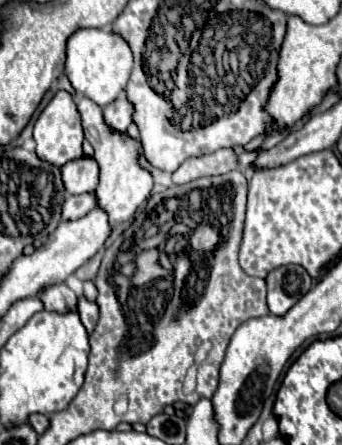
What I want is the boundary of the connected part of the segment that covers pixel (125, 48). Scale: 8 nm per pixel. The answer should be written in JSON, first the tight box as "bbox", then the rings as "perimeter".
{"bbox":[65,27,133,107],"perimeter":[[[111,27],[77,29],[67,41],[65,73],[71,85],[77,91],[83,91],[89,99],[93,99],[101,107],[109,105],[123,93],[131,67],[133,67],[133,55],[129,43],[125,43],[125,39],[121,39],[121,35],[117,35]]]}

